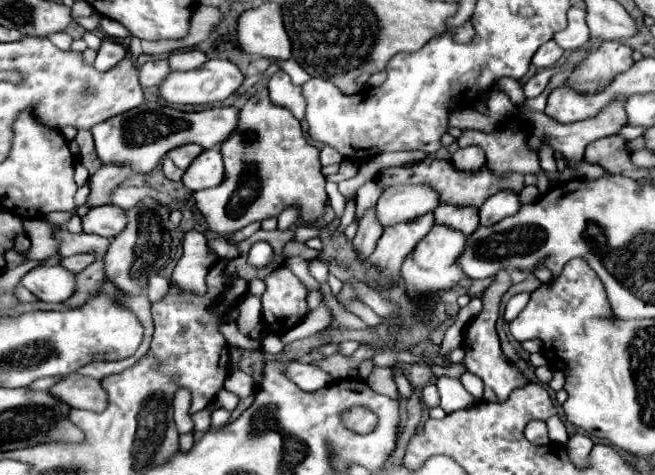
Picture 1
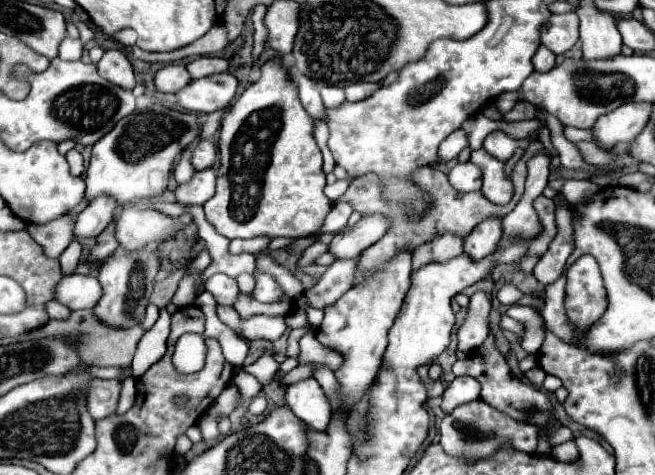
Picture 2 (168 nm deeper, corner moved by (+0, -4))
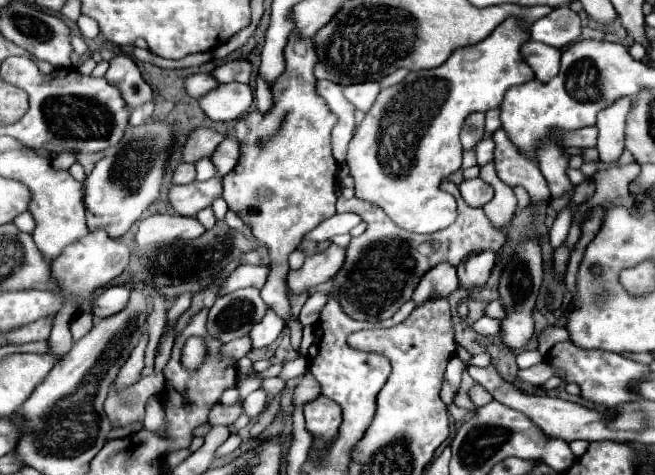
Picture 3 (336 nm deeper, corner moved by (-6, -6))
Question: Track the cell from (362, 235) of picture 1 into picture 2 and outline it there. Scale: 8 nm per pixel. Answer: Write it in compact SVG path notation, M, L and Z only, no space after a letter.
M359 258L355 260L335 260L329 270L319 278L319 282L309 288L305 294L297 296L293 312L285 318L289 328L305 326L305 304L309 302L313 308L327 308L327 304L335 304L343 292L353 288L359 270Z

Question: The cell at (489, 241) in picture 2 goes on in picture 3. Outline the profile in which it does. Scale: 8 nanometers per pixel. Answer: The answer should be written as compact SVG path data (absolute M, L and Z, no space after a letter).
M481 252L467 256L459 266L457 266L457 278L459 278L459 288L465 292L471 292L475 288L485 286L491 268L495 264L495 254L493 252Z

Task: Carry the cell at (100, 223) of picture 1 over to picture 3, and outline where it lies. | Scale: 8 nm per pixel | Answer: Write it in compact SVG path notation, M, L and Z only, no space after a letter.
M151 214L145 220L139 220L137 244L153 244L153 242L171 242L177 238L197 238L205 232L205 226L197 218L187 218L179 214Z

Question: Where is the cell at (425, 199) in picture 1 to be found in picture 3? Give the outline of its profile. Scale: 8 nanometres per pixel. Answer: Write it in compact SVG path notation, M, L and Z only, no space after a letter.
M331 244L323 254L309 256L299 270L289 270L287 274L287 292L289 296L299 296L309 292L317 284L327 282L337 274L345 262L345 248Z

